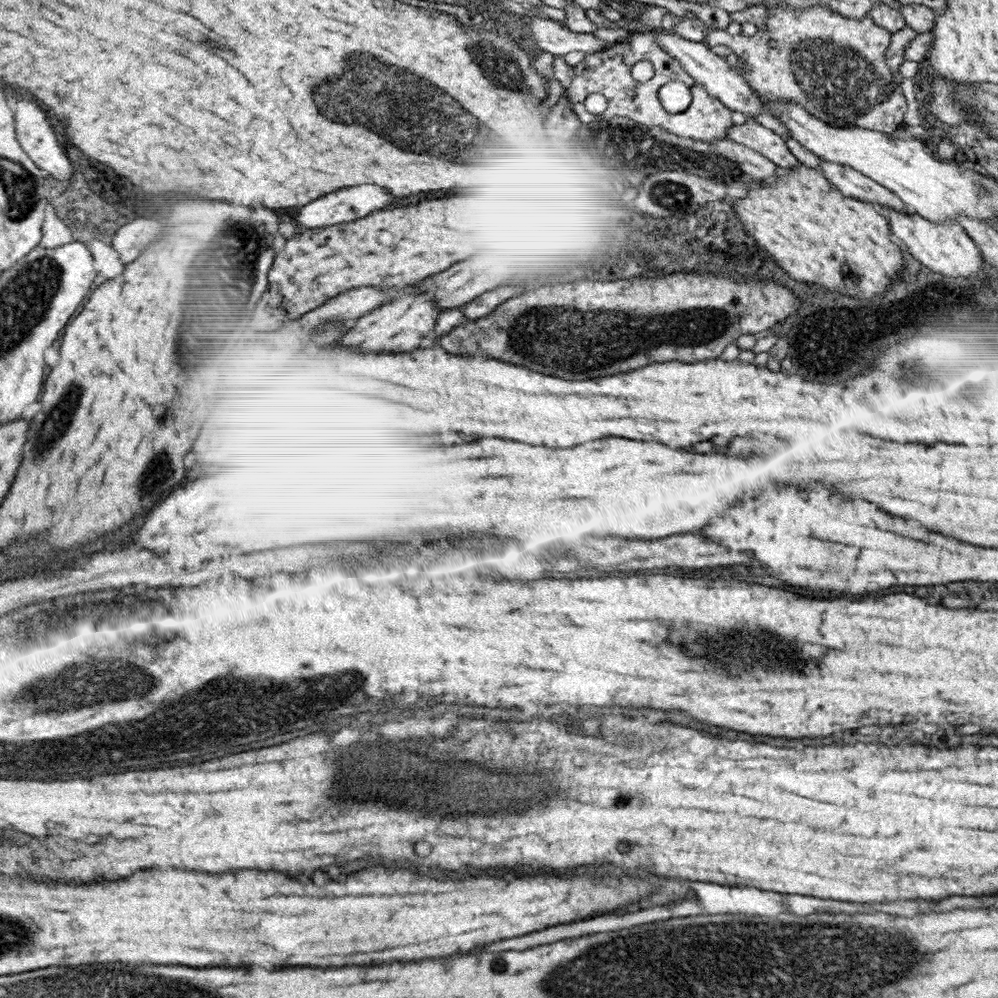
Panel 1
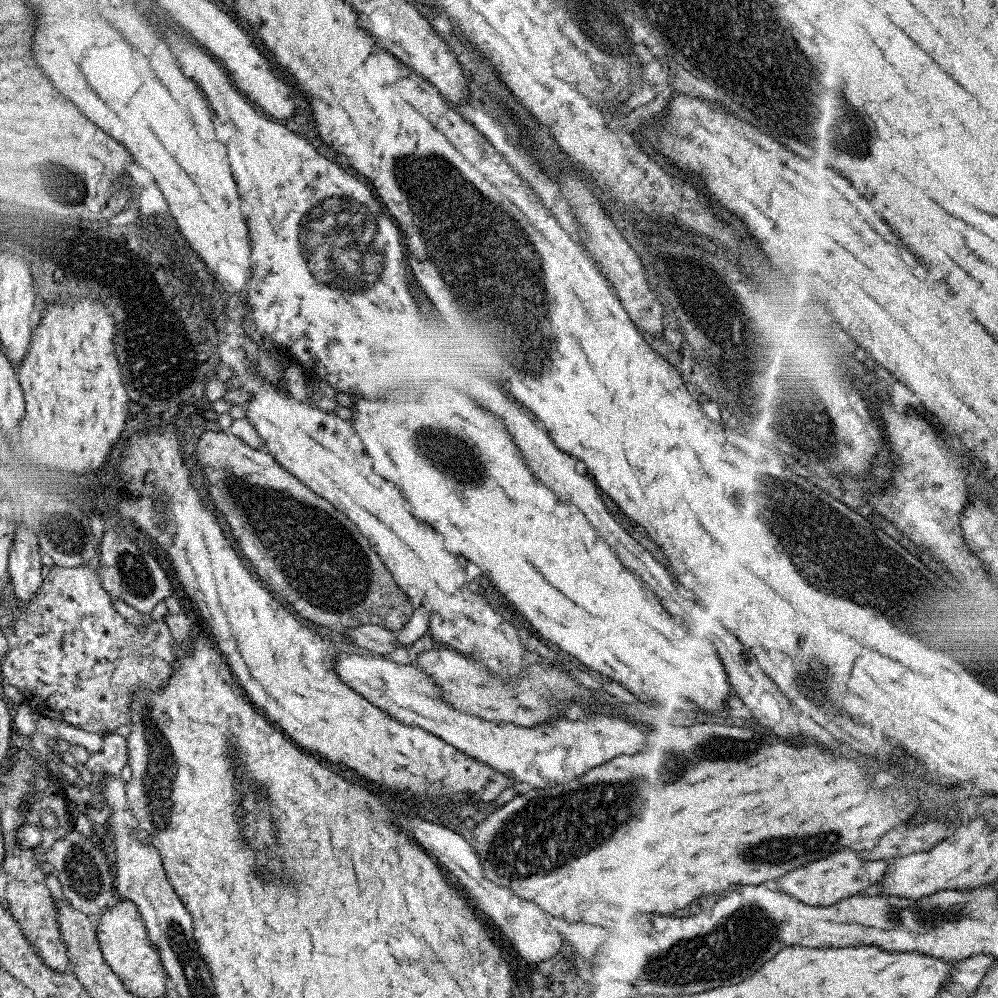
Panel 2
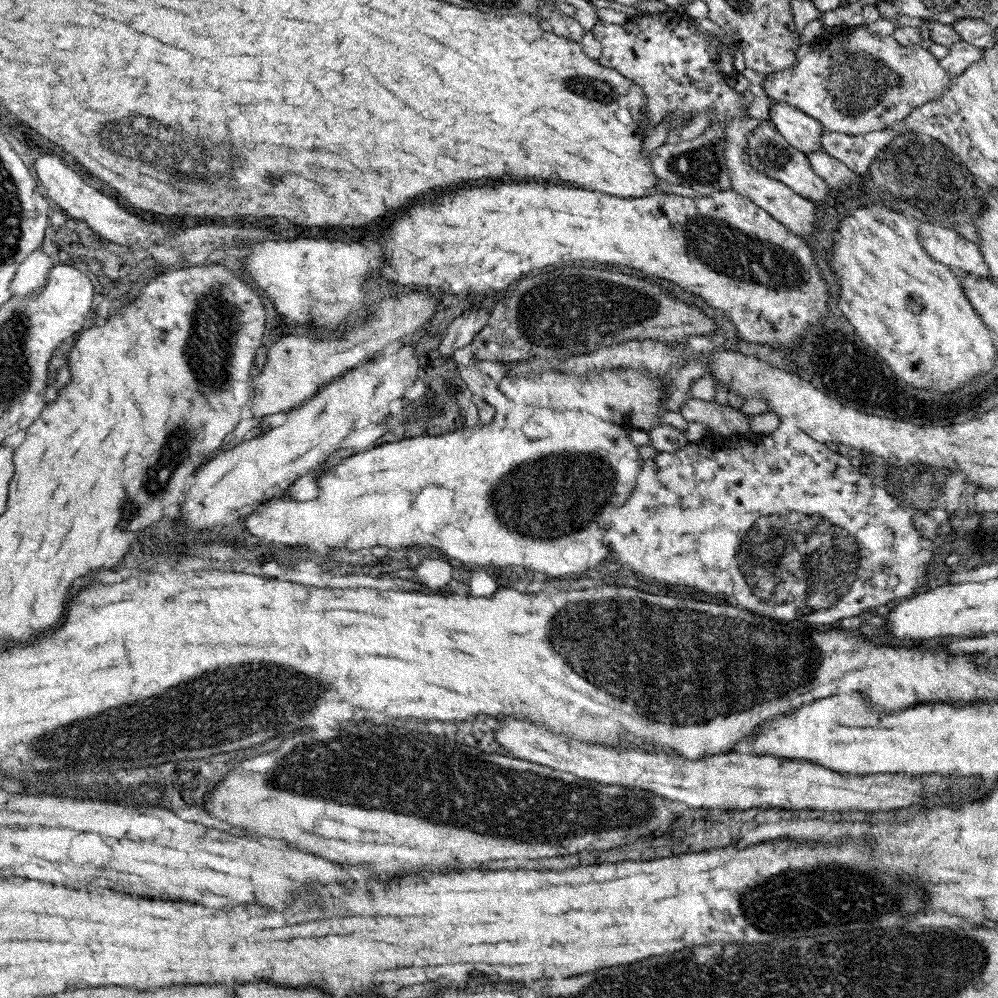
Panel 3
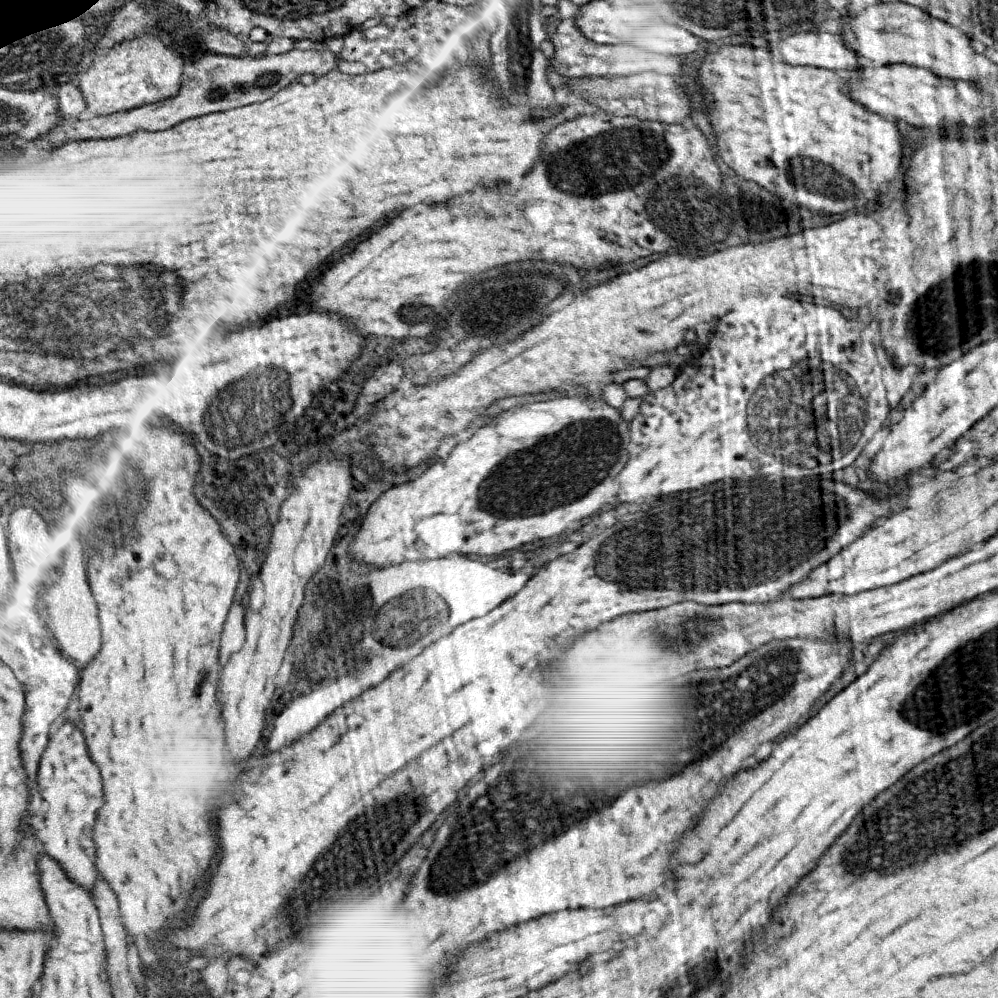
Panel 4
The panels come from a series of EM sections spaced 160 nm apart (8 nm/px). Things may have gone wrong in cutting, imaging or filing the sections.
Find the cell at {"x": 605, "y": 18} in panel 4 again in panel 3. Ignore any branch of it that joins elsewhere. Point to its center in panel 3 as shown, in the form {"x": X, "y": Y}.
{"x": 797, "y": 130}

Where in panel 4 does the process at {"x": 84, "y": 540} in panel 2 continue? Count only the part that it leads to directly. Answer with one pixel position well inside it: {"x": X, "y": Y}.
{"x": 575, "y": 57}

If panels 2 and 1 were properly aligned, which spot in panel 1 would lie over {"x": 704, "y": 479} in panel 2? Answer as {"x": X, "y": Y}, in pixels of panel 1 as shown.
{"x": 393, "y": 667}

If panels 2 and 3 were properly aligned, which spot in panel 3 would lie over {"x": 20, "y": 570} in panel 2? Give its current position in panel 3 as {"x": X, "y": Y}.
{"x": 761, "y": 95}

